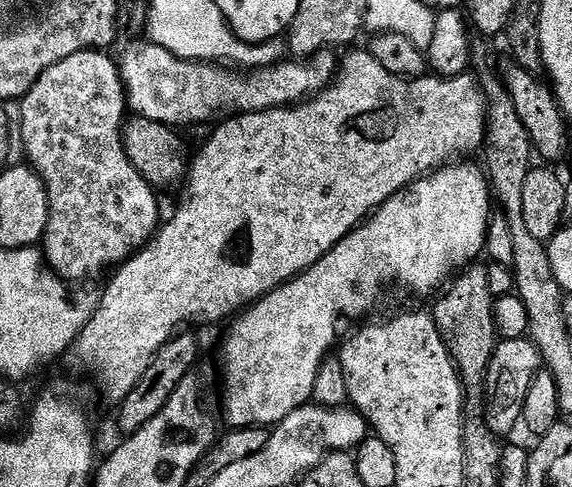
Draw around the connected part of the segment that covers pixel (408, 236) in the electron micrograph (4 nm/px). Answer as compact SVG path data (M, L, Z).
M449 164L437 169L435 172L417 179L411 186L398 191L394 197L387 198L367 221L357 226L351 234L347 234L329 254L322 256L309 270L304 271L291 282L285 282L277 290L270 291L265 298L252 303L231 323L231 325L233 324L232 331L229 332L228 339L224 342L224 418L229 422L227 424L229 427L263 426L271 428L282 420L286 420L286 416L290 416L290 412L294 412L300 406L309 405L312 402L314 380L318 377L320 365L323 364L325 358L333 353L334 347L337 345L336 330L342 329L347 324L348 318L352 322L357 321L356 323L364 320L359 320L359 318L366 317L379 304L380 293L383 292L384 286L390 285L391 282L397 282L400 286L409 286L416 294L433 293L432 295L435 295L449 281L450 275L453 273L452 266L460 266L456 268L467 267L479 259L476 258L479 254L485 253L488 245L488 222L494 213L492 191L488 185L485 171L479 165L477 165L478 167L460 165L464 164Z

